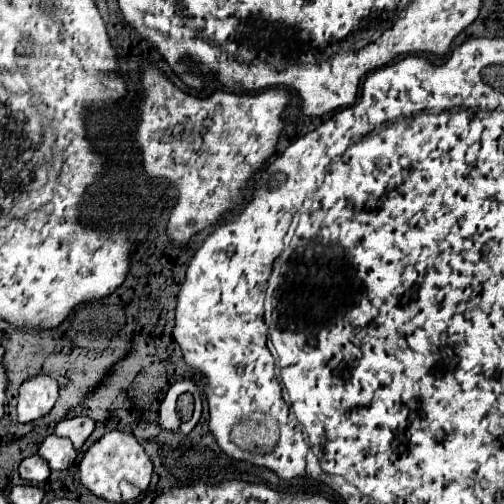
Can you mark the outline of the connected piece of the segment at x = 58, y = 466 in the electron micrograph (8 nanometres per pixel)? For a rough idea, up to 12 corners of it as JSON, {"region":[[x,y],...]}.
{"region":[[56,434],[42,442],[38,454],[52,470],[66,470],[76,448]]}

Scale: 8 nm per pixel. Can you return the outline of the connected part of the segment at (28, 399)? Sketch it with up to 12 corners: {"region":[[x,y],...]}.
{"region":[[50,376],[18,390],[18,422],[46,416],[58,400]]}

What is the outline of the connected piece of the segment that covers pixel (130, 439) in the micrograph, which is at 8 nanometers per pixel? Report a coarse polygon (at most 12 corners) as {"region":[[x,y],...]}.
{"region":[[132,434],[88,448],[80,482],[120,502],[120,482],[148,490],[152,462]]}

